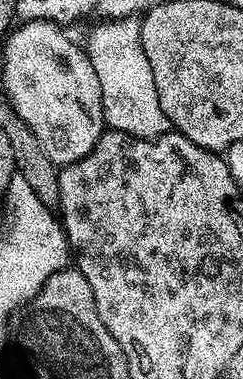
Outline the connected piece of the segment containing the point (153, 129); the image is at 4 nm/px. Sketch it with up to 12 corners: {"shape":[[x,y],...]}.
{"shape":[[107,19],[84,51],[109,127],[168,130],[141,23]]}

